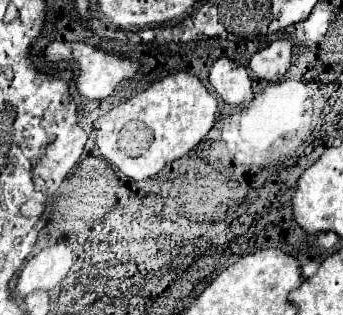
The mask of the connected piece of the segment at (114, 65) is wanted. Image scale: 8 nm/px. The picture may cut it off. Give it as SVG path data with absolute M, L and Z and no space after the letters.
M52 42L50 46L44 48L44 60L50 62L50 64L54 64L54 62L74 62L74 64L78 64L76 88L84 98L90 98L90 100L110 96L122 80L132 78L138 70L138 62L120 58L116 54L110 54L110 52L102 52L102 50L98 50L94 46L88 46L88 44L82 44L82 42Z

